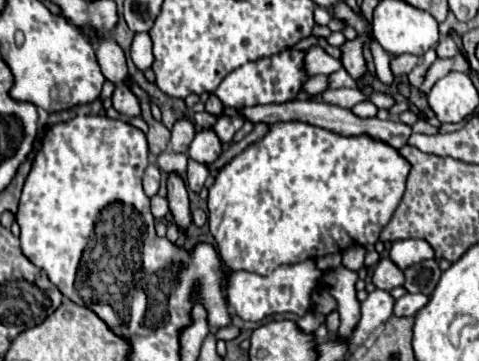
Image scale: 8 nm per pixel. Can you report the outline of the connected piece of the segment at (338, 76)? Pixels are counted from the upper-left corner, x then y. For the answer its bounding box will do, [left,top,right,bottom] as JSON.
[328,69,358,89]

